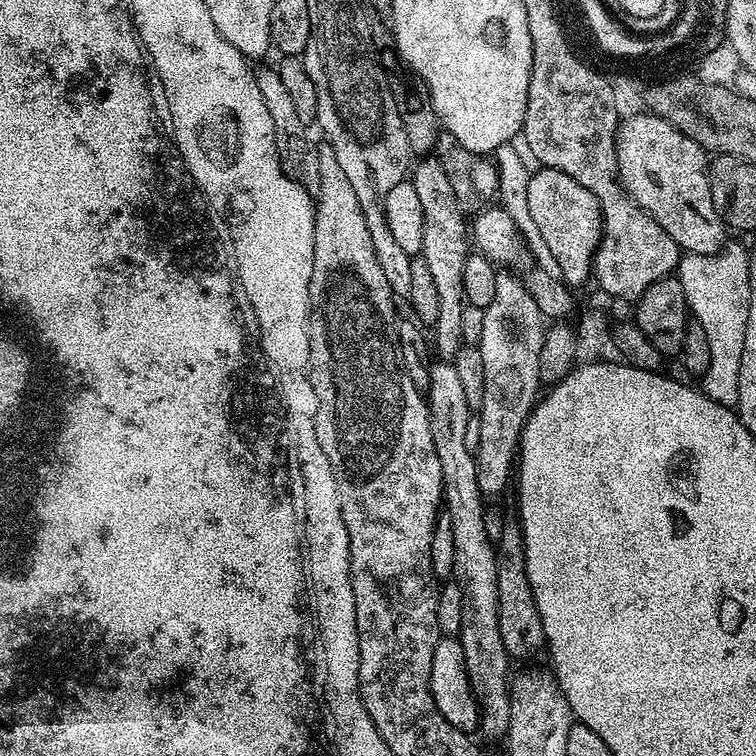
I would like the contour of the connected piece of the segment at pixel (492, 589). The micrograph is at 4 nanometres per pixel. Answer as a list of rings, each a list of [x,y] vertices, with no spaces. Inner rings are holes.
[[[450,360],[437,361],[429,365],[426,398],[429,402],[431,437],[434,438],[435,453],[443,470],[444,508],[450,514],[454,530],[455,569],[463,586],[464,624],[460,627],[458,638],[466,658],[471,690],[480,710],[479,733],[488,738],[503,739],[508,733],[512,709],[508,680],[510,657],[502,642],[501,627],[498,626],[497,560],[495,545],[484,528],[486,500],[478,489],[475,455],[466,444],[467,428],[472,423],[472,409],[463,393],[455,363]]]

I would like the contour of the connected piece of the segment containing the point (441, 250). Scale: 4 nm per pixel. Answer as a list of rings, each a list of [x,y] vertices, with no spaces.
[[[420,158],[415,161],[414,167],[410,172],[410,179],[412,181],[412,185],[414,186],[414,190],[418,190],[418,198],[422,201],[422,216],[424,218],[424,234],[422,238],[422,260],[423,263],[430,266],[430,274],[434,277],[434,286],[438,289],[438,318],[434,322],[434,328],[436,328],[436,344],[441,352],[439,354],[444,358],[452,358],[455,357],[456,353],[460,351],[462,345],[465,343],[464,335],[462,334],[462,310],[464,309],[464,305],[466,303],[464,299],[464,267],[466,266],[466,258],[470,255],[470,248],[468,248],[468,244],[470,246],[470,224],[467,220],[464,221],[464,216],[466,216],[465,209],[461,208],[459,204],[459,199],[456,196],[456,192],[454,190],[454,186],[450,182],[450,178],[446,178],[446,170],[444,167],[440,165],[439,159],[431,158],[432,160],[426,160],[427,158]]]

